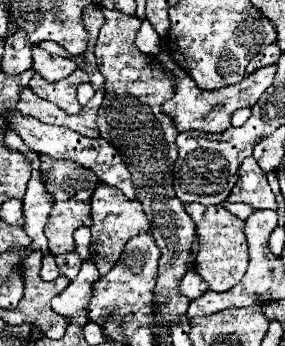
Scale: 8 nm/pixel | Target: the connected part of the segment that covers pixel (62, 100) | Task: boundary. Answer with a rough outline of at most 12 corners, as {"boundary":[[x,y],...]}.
{"boundary":[[84,70],[46,82],[34,74],[28,88],[66,114],[78,114],[76,88],[88,82]]}

